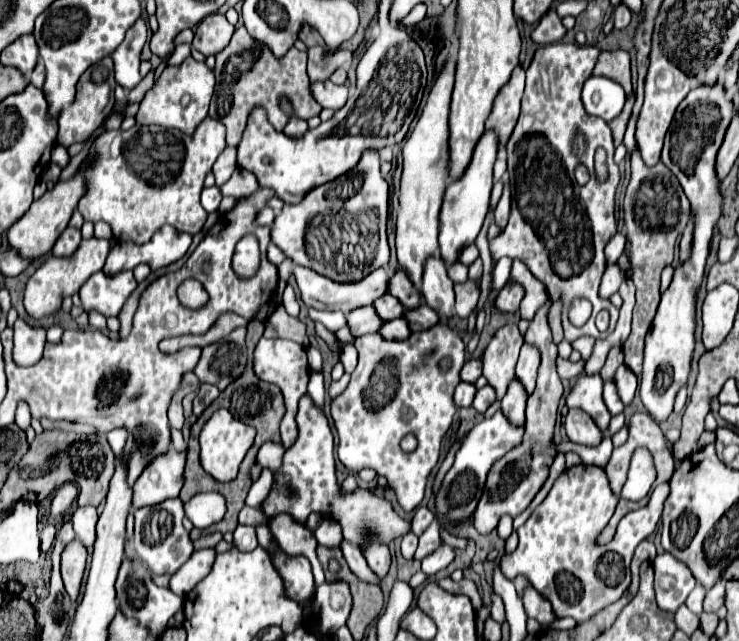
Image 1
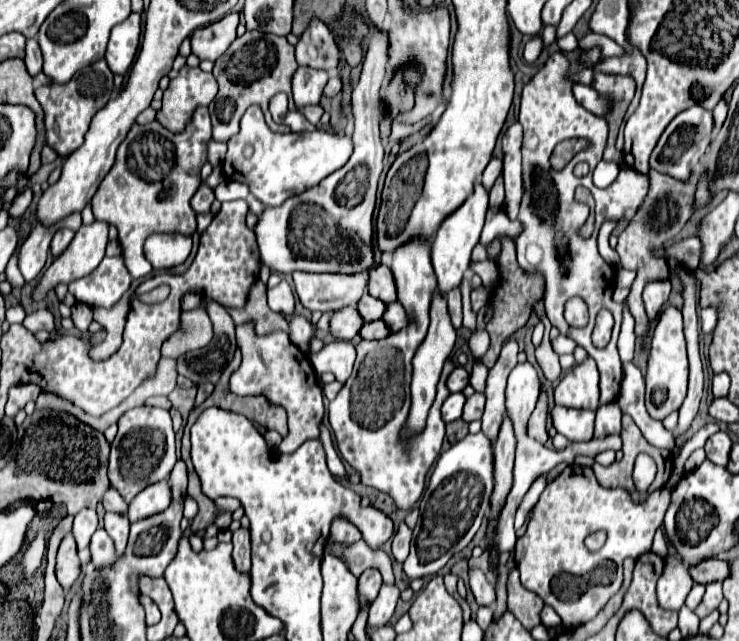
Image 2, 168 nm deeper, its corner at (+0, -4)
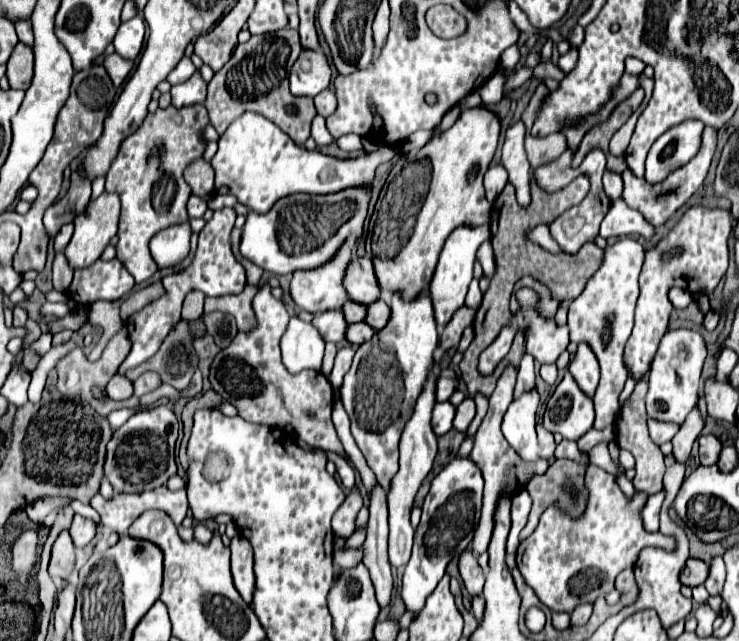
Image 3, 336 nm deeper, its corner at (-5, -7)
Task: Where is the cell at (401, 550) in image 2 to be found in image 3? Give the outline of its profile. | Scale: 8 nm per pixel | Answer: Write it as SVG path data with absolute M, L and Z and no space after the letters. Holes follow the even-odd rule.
M438 368L430 374L424 392L420 394L416 408L414 408L414 416L410 418L410 422L404 428L402 440L400 440L400 470L396 472L396 476L390 480L390 488L388 488L388 522L390 522L390 538L388 538L388 556L390 556L390 564L392 568L404 566L408 562L410 550L412 550L412 538L414 538L414 528L410 526L410 510L414 504L414 496L422 484L422 480L428 476L434 456L436 456L436 436L432 432L432 408L436 404L434 400L434 384L436 384L436 372Z

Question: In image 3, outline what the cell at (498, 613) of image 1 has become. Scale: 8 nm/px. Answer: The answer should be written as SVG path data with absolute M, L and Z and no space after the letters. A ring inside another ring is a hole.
M470 550L460 552L460 556L458 556L458 570L460 570L462 582L464 582L464 588L468 590L468 594L470 596L478 596L482 592L482 588L484 588L484 572L478 566L478 562L472 556Z

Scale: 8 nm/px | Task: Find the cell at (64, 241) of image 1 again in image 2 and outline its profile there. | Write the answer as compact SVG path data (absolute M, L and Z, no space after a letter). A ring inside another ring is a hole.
M61 227L59 233L53 235L53 241L51 241L51 253L53 253L55 257L59 257L59 255L67 249L67 245L73 241L73 237L75 237L75 233L73 233L71 229Z

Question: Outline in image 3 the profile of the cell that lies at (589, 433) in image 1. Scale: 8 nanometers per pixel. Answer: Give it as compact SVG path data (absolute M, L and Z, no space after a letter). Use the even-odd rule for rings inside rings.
M570 372L564 374L554 394L546 404L542 426L552 434L562 434L568 440L578 440L594 424L592 398L586 396Z

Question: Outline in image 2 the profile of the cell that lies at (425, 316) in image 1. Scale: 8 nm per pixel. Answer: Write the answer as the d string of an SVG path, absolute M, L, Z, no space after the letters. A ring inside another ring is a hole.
M389 303L389 305L387 305L387 313L383 315L383 321L387 323L387 327L389 327L393 333L405 329L405 327L411 323L411 321L409 321L409 315L405 313L403 305L399 305L399 303Z

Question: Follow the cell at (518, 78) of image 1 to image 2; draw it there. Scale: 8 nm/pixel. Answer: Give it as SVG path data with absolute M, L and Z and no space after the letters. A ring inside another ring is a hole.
M501 174L489 191L489 207L501 206L504 202L505 190Z

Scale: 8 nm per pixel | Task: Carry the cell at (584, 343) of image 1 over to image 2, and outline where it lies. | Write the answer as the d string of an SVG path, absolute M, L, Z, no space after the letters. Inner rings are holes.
M559 335L559 337L553 341L553 349L555 349L559 355L563 355L563 353L573 353L573 351L577 349L577 343L571 341L569 337Z

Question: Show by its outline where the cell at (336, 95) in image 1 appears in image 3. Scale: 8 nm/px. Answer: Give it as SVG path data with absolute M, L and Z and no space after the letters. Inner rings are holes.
M302 48L290 72L290 92L296 96L316 96L330 86L332 70L320 50Z

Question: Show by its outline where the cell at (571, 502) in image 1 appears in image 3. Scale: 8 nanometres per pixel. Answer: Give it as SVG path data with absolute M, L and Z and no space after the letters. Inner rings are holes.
M588 466L586 488L590 488L590 502L580 520L570 520L558 508L548 508L516 554L526 584L552 612L570 614L578 604L594 602L600 594L612 596L614 578L624 568L634 566L642 548L653 546L673 551L676 547L673 537L644 530L638 510L646 502L646 494L626 500L614 476L598 466Z

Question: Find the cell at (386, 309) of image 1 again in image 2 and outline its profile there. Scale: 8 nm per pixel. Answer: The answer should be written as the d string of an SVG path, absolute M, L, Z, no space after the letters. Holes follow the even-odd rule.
M363 295L363 301L359 301L357 309L365 321L377 321L387 311L387 305L383 301L371 297L371 295Z

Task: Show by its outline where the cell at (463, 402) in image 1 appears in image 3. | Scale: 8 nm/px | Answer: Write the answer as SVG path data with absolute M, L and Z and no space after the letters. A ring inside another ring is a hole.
M440 402L432 410L432 430L436 436L446 434L452 428L452 416L454 416L454 406L450 402Z

